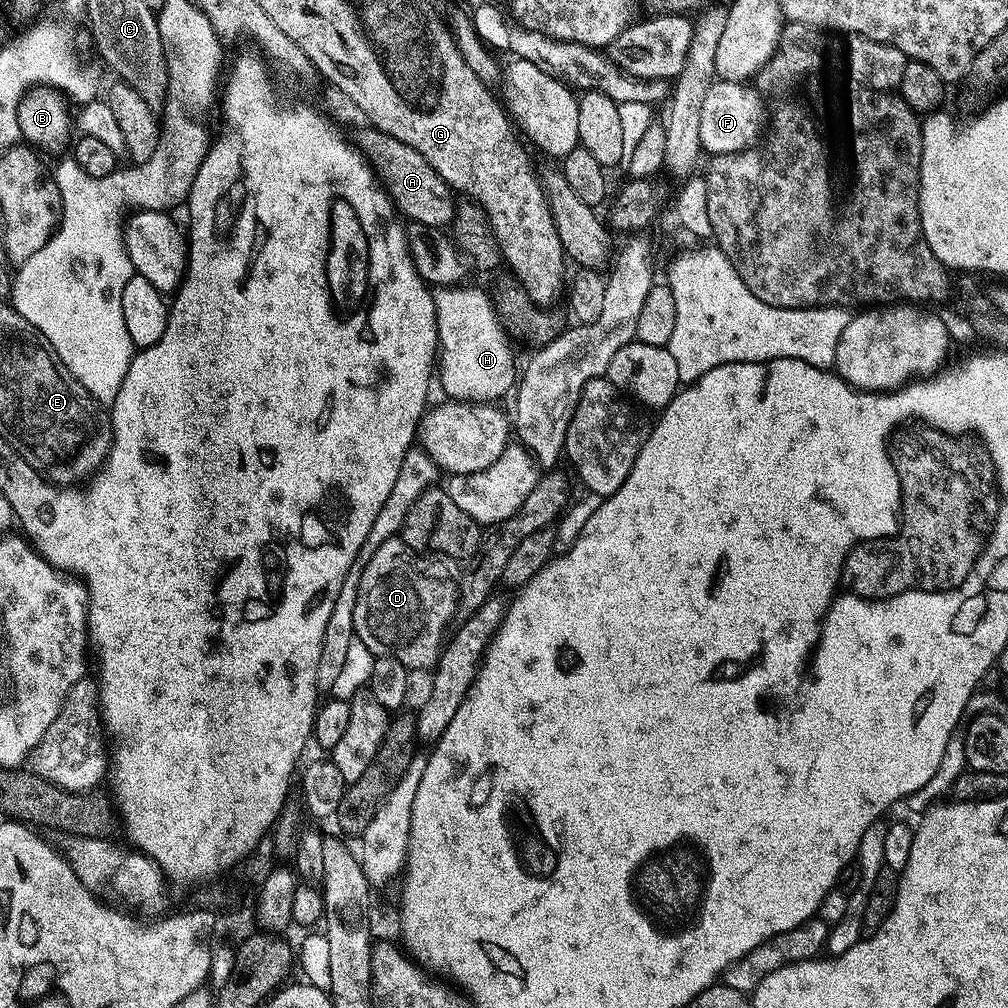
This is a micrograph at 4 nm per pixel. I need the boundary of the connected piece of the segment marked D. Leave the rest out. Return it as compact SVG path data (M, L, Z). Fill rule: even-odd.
M393 538L382 542L374 550L374 558L360 571L354 602L355 639L361 640L375 657L393 656L409 670L432 670L446 643L448 623L457 612L457 561L416 552L404 540Z

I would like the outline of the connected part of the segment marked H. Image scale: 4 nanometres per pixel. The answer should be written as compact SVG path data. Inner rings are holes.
M440 286L433 291L438 341L438 384L444 387L445 397L456 402L496 402L499 396L513 391L518 380L518 364L512 353L514 347L495 307L493 299L480 288Z

